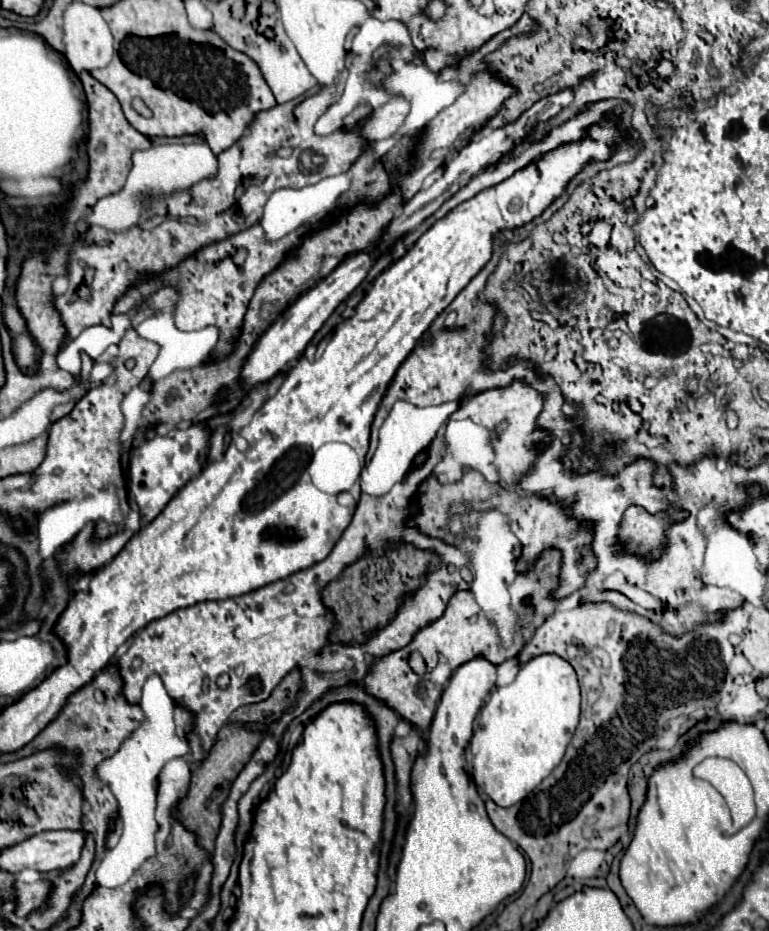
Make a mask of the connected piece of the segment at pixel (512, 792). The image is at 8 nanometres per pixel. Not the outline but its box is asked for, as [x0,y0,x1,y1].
[470,654,580,806]

